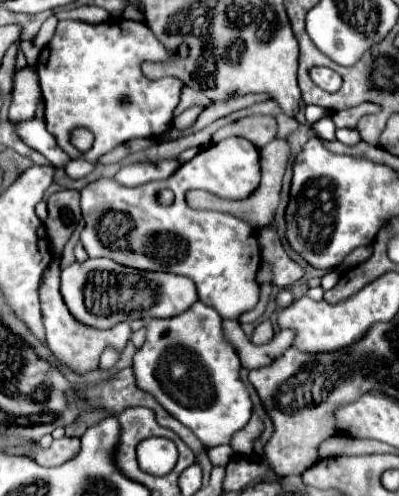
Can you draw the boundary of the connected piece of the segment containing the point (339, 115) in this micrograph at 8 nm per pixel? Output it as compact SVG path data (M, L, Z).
M364 102L364 104L360 104L360 106L354 106L354 108L346 108L346 110L334 112L332 119L336 128L350 128L350 130L356 130L362 116L374 114L374 112L378 112L378 110L380 110L378 104Z

